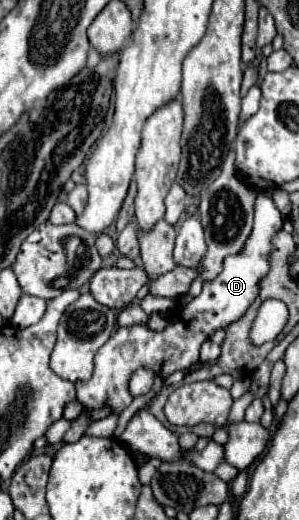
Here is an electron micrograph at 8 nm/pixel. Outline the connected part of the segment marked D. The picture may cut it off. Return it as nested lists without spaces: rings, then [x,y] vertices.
[[[271,198],[255,200],[255,224],[253,230],[239,254],[227,256],[223,260],[223,270],[209,282],[203,284],[203,290],[193,302],[179,310],[177,320],[169,322],[165,330],[155,332],[149,326],[127,326],[117,328],[105,346],[95,354],[95,372],[89,380],[77,382],[77,402],[83,406],[83,412],[71,422],[71,428],[65,432],[63,442],[79,440],[85,430],[93,424],[89,410],[99,410],[109,406],[113,414],[121,414],[129,404],[129,380],[137,368],[147,368],[159,378],[167,378],[175,370],[189,368],[199,360],[199,348],[211,334],[219,328],[227,328],[231,322],[237,322],[253,300],[259,296],[259,284],[269,272],[269,256],[273,252],[273,236],[283,228],[283,216],[273,204]]]

